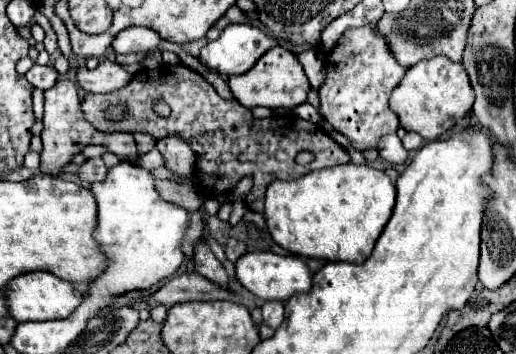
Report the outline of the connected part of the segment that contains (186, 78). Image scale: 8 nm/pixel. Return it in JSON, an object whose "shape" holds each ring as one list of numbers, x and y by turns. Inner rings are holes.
{"shape":[[162,64,156,70,144,68,120,90,108,94,86,94,80,108,84,118,100,132,142,132,156,140,180,136,196,154,196,170,192,178,196,182,196,192,204,198,228,196,244,176,252,176,254,188,244,196,244,204,252,212,264,210,264,192,272,180,296,180,312,170,350,162,348,152,336,144,322,126,298,116,290,116,290,124,284,118,254,118,240,102,220,98,210,82,184,64],[156,100,164,100,172,106,172,114,168,118,156,116,152,110],[112,104,128,106,128,118,122,122,108,122,104,118,104,110],[302,150,314,154,314,160,306,166,296,164,296,156]]}

